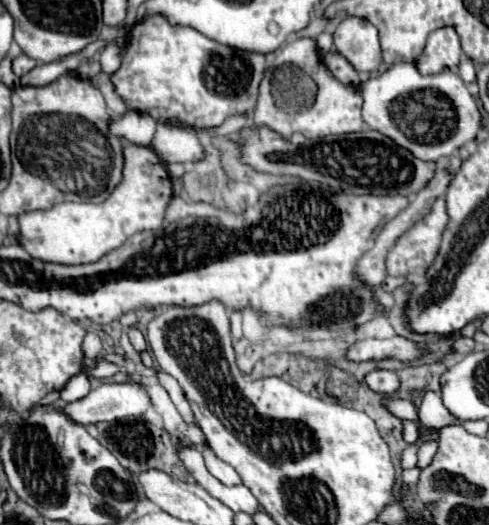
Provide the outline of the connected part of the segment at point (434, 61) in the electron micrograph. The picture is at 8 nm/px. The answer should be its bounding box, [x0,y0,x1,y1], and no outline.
[416,27,462,75]

